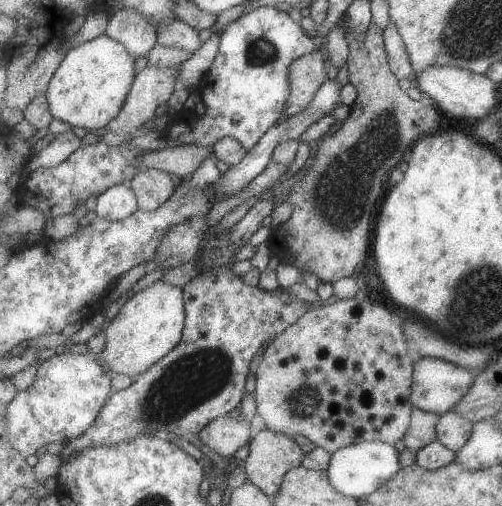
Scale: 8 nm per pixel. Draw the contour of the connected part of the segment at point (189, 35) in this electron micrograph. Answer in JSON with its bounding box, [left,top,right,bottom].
[157,18,204,54]

